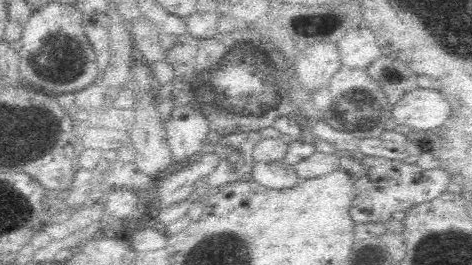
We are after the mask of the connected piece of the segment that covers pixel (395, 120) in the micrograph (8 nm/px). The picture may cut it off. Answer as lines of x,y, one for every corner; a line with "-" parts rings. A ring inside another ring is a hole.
416,87
408,91
396,105
392,106
391,127
400,123
406,125
413,138
442,126
449,117
450,105
446,103
441,89

